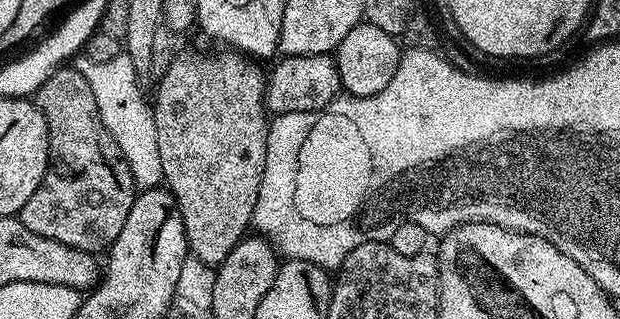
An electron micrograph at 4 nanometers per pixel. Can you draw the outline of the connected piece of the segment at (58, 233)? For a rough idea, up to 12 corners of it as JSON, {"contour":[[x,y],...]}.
{"contour":[[80,71],[32,100],[50,161],[16,217],[93,255],[128,219],[136,179]]}

